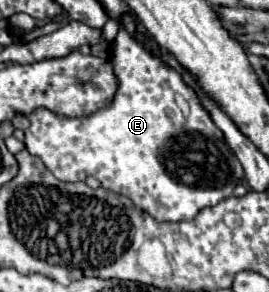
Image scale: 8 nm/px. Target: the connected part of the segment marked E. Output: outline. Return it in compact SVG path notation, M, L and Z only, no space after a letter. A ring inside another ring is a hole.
M124 28L118 30L110 60L118 76L118 92L112 106L84 118L64 118L48 110L36 110L30 116L32 124L26 130L26 150L38 156L58 180L84 182L88 176L94 176L102 182L102 188L128 196L136 208L150 214L156 222L192 220L202 208L232 196L236 184L244 178L244 170L222 138L222 132L198 102L196 92L182 82L182 76L164 66L158 56L146 52ZM178 94L186 100L186 108L182 108L176 98Z

